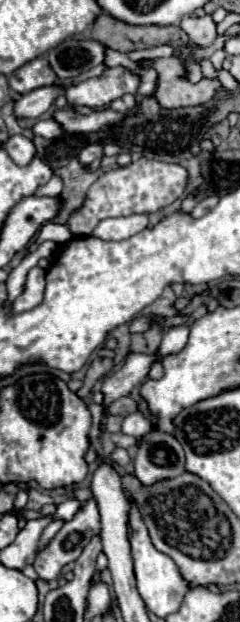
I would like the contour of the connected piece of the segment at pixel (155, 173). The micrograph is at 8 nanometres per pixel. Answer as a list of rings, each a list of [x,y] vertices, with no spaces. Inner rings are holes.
[[[140,158],[124,168],[116,168],[100,176],[88,190],[82,206],[70,216],[68,230],[74,236],[88,236],[90,230],[104,218],[132,216],[132,214],[152,214],[170,206],[176,198],[184,194],[188,186],[188,170],[180,164],[166,164],[158,160]]]

